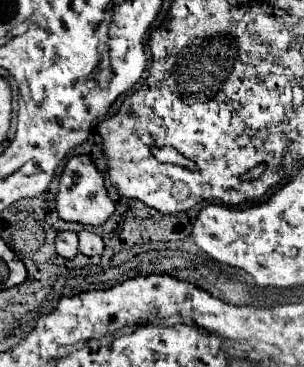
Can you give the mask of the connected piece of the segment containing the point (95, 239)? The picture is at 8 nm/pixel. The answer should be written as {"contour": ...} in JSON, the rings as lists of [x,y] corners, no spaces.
{"contour":[[[80,231],[78,237],[80,237],[80,253],[84,253],[84,255],[88,255],[88,257],[92,257],[92,255],[102,255],[104,243],[102,243],[102,239],[100,239],[96,233]]]}

